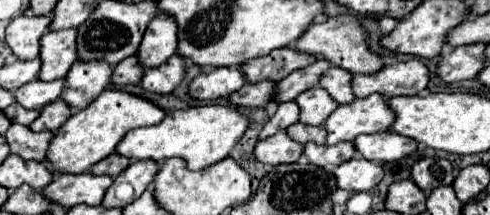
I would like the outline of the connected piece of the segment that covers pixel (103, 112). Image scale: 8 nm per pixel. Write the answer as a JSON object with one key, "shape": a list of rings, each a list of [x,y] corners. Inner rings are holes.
{"shape":[[[108,88],[88,108],[74,112],[70,120],[56,132],[48,150],[48,160],[54,166],[58,164],[56,170],[60,172],[70,172],[70,174],[86,172],[92,164],[110,156],[128,130],[160,124],[164,116],[166,116],[166,110],[162,110],[160,106],[156,106],[154,102],[142,96]]]}

